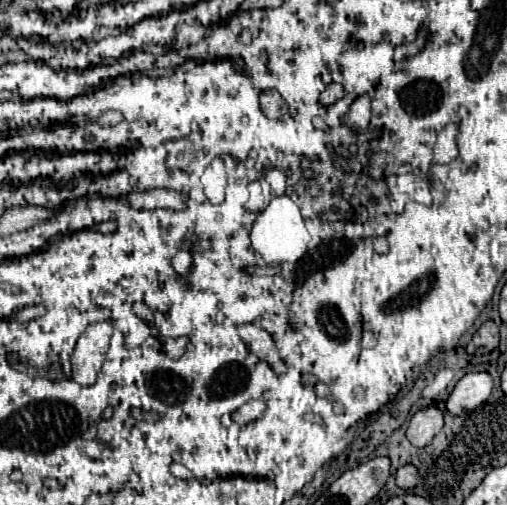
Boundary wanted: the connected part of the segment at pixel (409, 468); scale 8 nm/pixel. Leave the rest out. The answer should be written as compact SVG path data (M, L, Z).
M403 465L401 469L397 469L395 477L397 477L397 485L401 489L413 489L417 485L417 479L419 479L417 469L413 465Z

